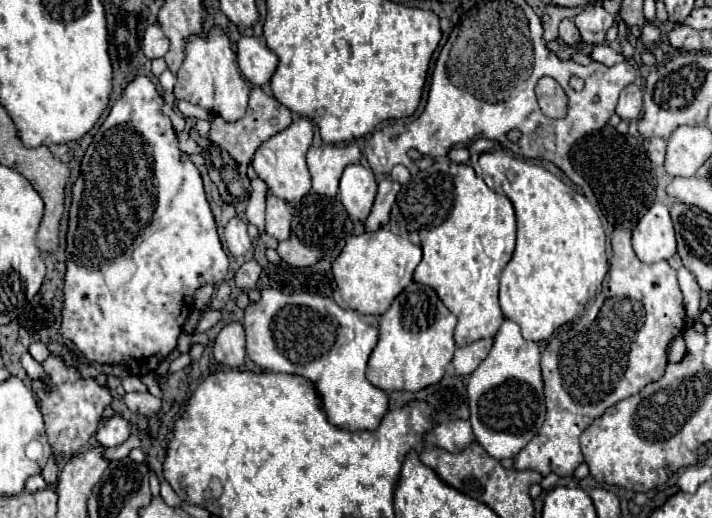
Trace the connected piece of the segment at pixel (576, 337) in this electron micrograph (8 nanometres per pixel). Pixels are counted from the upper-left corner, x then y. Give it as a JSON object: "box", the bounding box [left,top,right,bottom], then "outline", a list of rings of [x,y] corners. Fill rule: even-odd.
{"box":[513,228,685,476],"outline":[[[617,228],[611,236],[611,248],[613,256],[609,266],[609,282],[605,284],[603,292],[569,330],[553,334],[541,354],[547,414],[539,434],[517,454],[513,464],[515,470],[535,470],[543,476],[547,476],[549,472],[555,472],[559,476],[571,476],[575,468],[583,462],[579,446],[579,436],[583,434],[583,430],[619,400],[625,400],[643,390],[643,386],[647,386],[649,382],[659,380],[667,366],[667,350],[671,340],[681,336],[685,330],[685,306],[677,282],[677,272],[665,260],[655,264],[639,262],[631,248],[629,230]]]}

